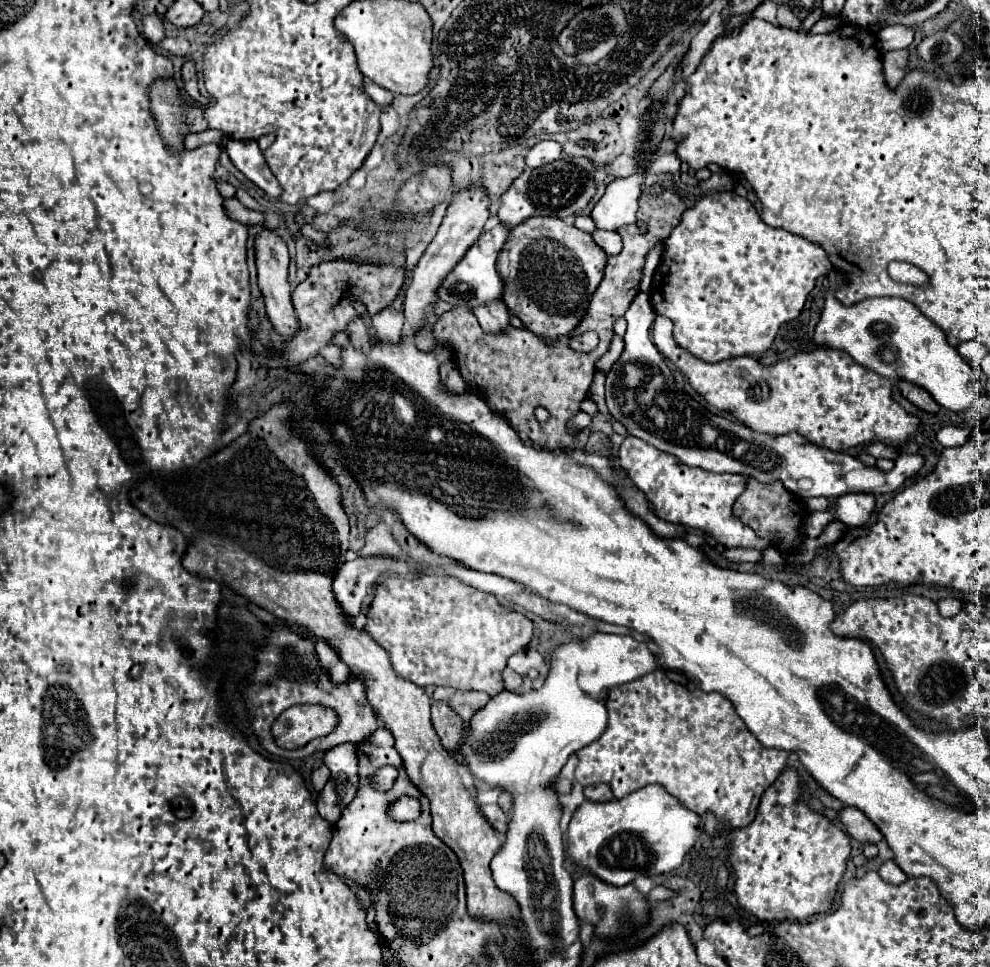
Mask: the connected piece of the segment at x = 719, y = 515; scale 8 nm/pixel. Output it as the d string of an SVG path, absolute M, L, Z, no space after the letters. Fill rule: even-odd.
M627 436L619 448L619 464L629 472L629 478L637 484L639 490L645 492L649 502L653 504L657 516L667 522L677 522L689 528L697 528L707 532L713 540L723 544L725 548L757 548L763 550L771 544L771 540L763 540L755 536L751 528L733 518L731 504L745 490L745 476L739 474L715 474L703 468L689 468L685 464L675 464L673 456L657 451L647 442ZM669 462L675 466L669 468Z

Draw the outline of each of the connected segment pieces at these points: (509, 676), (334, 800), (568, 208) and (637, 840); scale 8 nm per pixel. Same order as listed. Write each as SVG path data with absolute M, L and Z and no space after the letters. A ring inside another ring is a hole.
M505 668L505 670L503 670L503 684L505 684L505 690L509 690L509 692L519 692L521 686L523 686L523 676L519 676L517 672Z
M339 744L327 750L323 762L329 766L331 778L325 784L325 788L317 794L317 810L321 818L335 824L343 808L355 798L357 788L359 788L357 746Z
M571 156L545 164L543 168L535 168L535 170L527 168L501 196L501 208L497 210L497 216L503 224L513 228L533 216L557 216L565 220L573 214L579 214L597 194L597 180L595 180L597 172L599 166L593 160L571 158Z
M647 784L637 792L621 800L611 802L583 802L567 828L567 842L569 842L569 862L571 866L583 866L585 870L593 872L601 880L613 886L625 886L633 882L637 876L655 876L655 874L669 874L671 870L679 868L685 860L685 854L695 846L699 836L705 830L703 818L689 810L683 802L675 796L667 794L667 790L659 784Z

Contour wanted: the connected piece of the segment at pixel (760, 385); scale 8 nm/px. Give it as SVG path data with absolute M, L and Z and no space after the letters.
M661 314L653 322L653 342L659 352L689 378L695 392L699 392L711 406L731 412L741 424L761 434L781 436L799 432L805 440L817 446L833 452L847 452L863 442L901 446L921 424L917 416L909 414L893 400L893 386L889 378L863 368L843 350L825 346L801 350L789 360L773 366L763 366L751 356L711 364L681 348L673 338L673 322Z

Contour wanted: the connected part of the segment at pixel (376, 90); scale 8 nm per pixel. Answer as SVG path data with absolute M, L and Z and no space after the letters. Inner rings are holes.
M363 84L363 92L375 102L375 104L391 104L393 100L393 92L377 86L377 84Z

